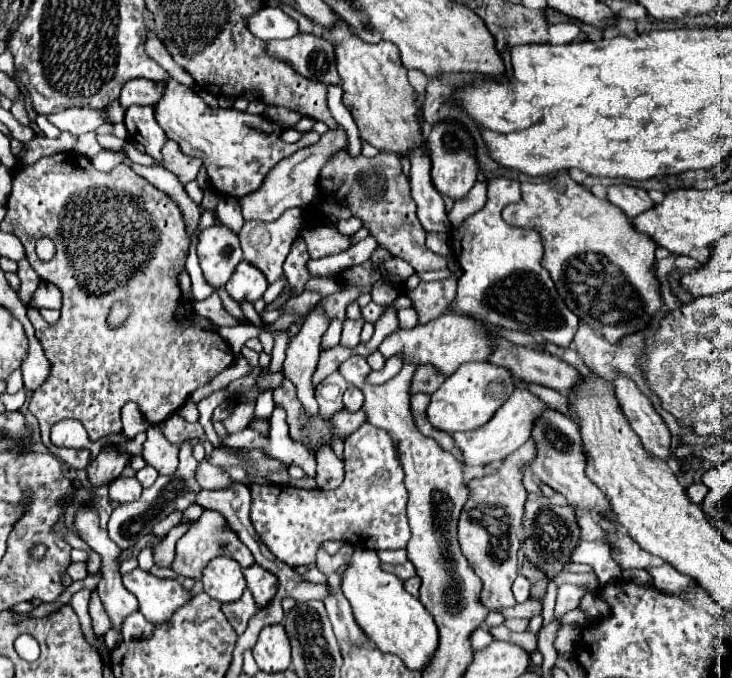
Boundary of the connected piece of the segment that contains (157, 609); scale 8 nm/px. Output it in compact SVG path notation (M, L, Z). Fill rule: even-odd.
M140 568L122 576L126 590L130 590L140 604L140 612L152 624L166 624L172 614L182 608L190 598L190 590L186 590L178 580L162 580L144 572Z

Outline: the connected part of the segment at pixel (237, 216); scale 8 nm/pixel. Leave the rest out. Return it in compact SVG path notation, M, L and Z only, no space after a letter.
M220 197L216 214L222 224L228 226L237 235L239 234L244 219L241 213L239 200L233 197Z

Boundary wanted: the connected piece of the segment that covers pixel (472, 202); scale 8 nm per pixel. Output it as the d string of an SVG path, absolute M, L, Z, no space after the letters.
M486 180L484 182L476 182L466 198L462 198L460 202L454 202L454 208L448 214L452 226L458 226L466 216L478 212L484 206L484 202L486 202L486 186L488 186Z

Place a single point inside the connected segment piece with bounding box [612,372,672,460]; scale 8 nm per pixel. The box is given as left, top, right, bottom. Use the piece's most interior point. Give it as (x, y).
(645, 421)

